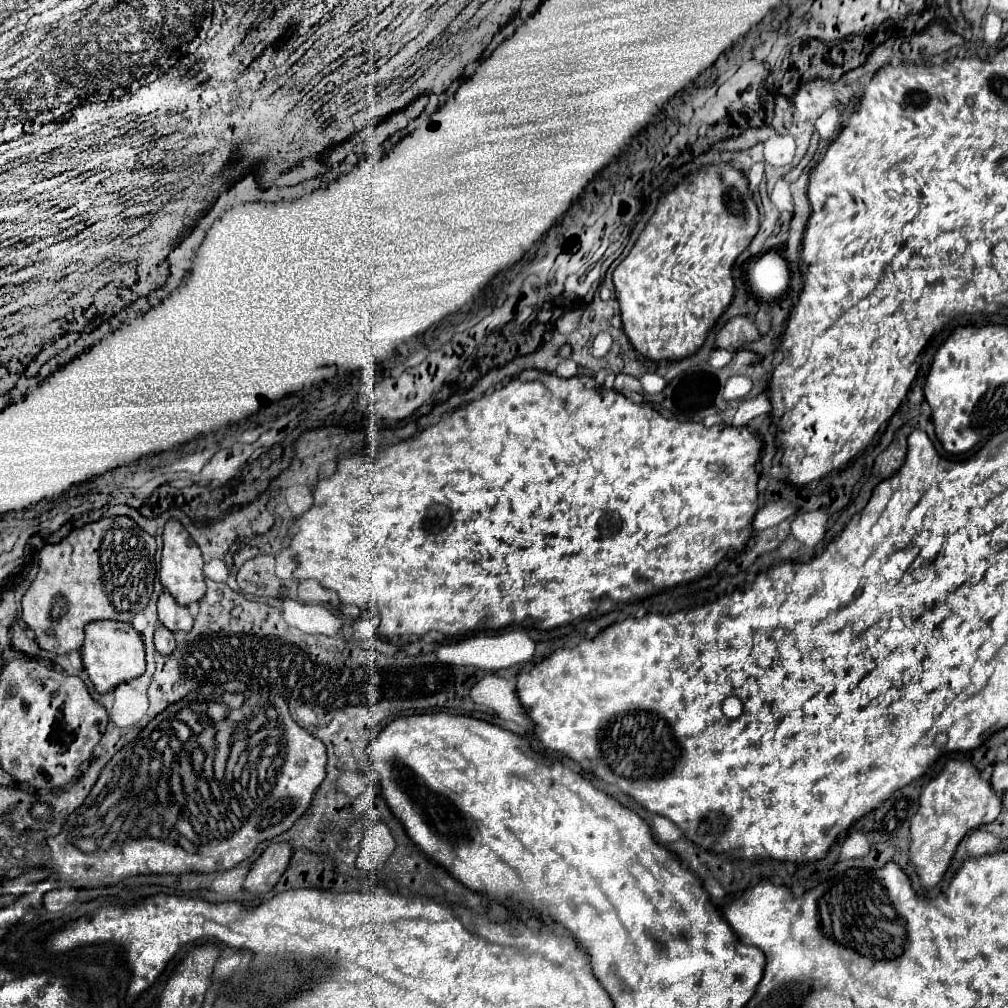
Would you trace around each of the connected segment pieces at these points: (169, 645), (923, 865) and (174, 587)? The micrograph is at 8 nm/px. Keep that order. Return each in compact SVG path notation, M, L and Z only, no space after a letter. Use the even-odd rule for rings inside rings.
M159 625L155 631L155 647L161 655L171 655L171 651L175 649L173 633L169 633L169 629L165 629L163 625Z
M949 761L945 769L929 781L929 785L923 789L919 799L919 811L911 819L911 841L909 841L909 859L917 869L917 875L921 879L921 887L929 891L935 887L955 851L961 839L987 823L993 823L1001 811L1001 797L991 789L991 783L981 779L979 771L969 761Z
M169 519L165 525L165 531L163 531L163 553L161 553L159 579L161 579L161 585L165 587L165 591L169 591L173 595L173 599L183 607L197 603L207 591L205 577L203 577L201 551L197 547L197 543L193 543L191 535L183 529L183 525L175 519Z

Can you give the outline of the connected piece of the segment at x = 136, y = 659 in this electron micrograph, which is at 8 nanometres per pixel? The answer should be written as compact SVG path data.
M119 621L89 623L85 627L85 643L81 647L81 659L97 693L107 693L117 685L137 679L145 673L145 647L141 635L131 627L131 623L119 623Z

